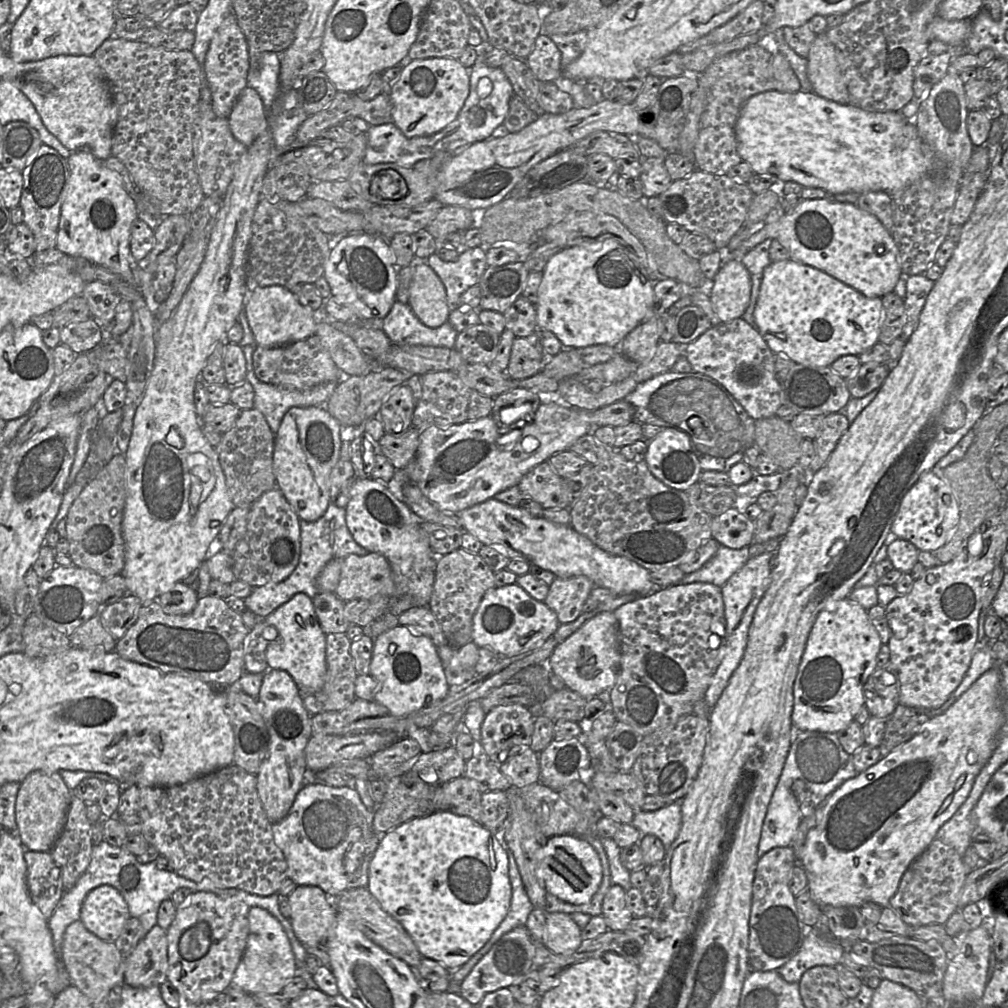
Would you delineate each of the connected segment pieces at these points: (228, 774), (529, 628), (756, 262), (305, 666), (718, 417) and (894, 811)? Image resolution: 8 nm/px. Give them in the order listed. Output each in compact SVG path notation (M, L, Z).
M232 764L219 769L213 773L200 776L190 782L176 786L144 786L139 789L139 810L138 816L142 819L142 835L148 843L154 846L160 855L165 856L170 861L173 871L194 882L201 882L203 879L211 880L218 888L241 889L251 894L259 896L269 896L276 894L282 882L287 878L287 862L282 850L274 840L272 824L268 820L262 802L258 795L257 778L243 768Z
M519 585L494 587L486 592L473 617L472 642L479 648L490 648L500 655L511 657L541 647L555 634L559 625L557 614L544 602L532 598Z
M771 239L763 241L750 250L741 260L741 262L749 271L752 281L750 303L742 318L757 330L758 326L754 319L754 309L757 303L764 270L769 264L772 263L769 253L771 243Z
M303 593L296 594L291 600L267 616L265 622L268 626L274 628L266 631L269 645L266 650L268 669L284 670L289 673L301 694L312 694L321 690L327 673L326 635L319 624L312 599Z
M667 371L664 373L661 373L657 376L652 377L649 380L646 380L642 383L640 383L634 391L629 393L623 400L631 403L635 408L635 416L634 421L637 421L640 424L654 424L659 425L663 427L672 427L676 428L678 430L682 430L687 434L687 436L690 439L690 442L692 446L694 446L694 452L696 456L698 457L700 466L702 471L720 471L720 472L726 472L728 473L729 470L733 465L740 462L743 459L744 452L751 447L752 445L755 445L754 441L754 435L755 435L755 419L752 418L745 408L740 404L740 402L732 395L732 393L729 391L729 397L719 388L716 386L716 381L720 383L718 380L708 376L707 374L703 374L700 372L688 372L688 373L681 373L681 372L675 372L675 371Z
M993 667L983 673L944 713L931 717L909 741L898 746L876 764L863 772L857 773L855 777L848 779L833 791L816 808L816 824L807 834L805 844L801 849L801 859L797 863L803 867L807 874L808 884L806 890L809 891L813 900L821 907L825 905L861 907L866 902L876 903L883 908L889 906L890 899L896 893L905 871L935 839L939 828L954 815L967 799L975 778L994 752L1002 724L1003 710L1000 692L1000 673L997 667Z

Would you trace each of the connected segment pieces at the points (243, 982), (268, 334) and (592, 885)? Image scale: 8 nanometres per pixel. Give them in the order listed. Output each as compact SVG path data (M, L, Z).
M250 907L248 912L249 934L243 956L233 974L231 986L238 986L248 994L280 993L285 984L296 975L296 964L290 941L279 921L261 907Z
M277 285L249 292L244 311L254 336L254 345L264 348L283 346L314 336L318 322L317 312L303 306L291 291Z
M557 835L548 838L538 852L537 875L547 893L571 904L585 904L591 900L602 881L602 866L596 850L584 838Z

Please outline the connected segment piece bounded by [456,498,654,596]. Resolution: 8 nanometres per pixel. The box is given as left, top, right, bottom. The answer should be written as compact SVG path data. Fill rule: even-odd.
M494 498L468 509L456 512L462 521L462 528L486 546L498 548L510 559L521 559L530 565L551 571L557 578L586 576L595 587L604 587L616 595L639 594L648 596L654 588L650 572L624 556L610 554L595 545L589 538L577 532L571 525L555 524L543 517L534 517L525 509L511 506Z

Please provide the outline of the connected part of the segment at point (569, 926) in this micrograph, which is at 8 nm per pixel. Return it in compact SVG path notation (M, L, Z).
M547 913L542 943L555 954L573 952L582 944L581 929L570 914Z

